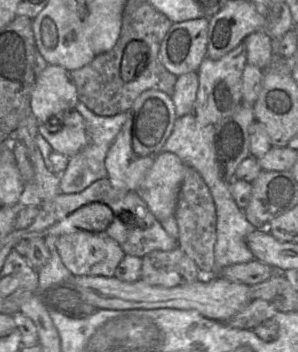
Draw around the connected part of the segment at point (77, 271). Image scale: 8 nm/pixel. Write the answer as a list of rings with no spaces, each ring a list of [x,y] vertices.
[[[81,230],[56,237],[56,250],[64,266],[72,275],[114,277],[115,270],[125,256],[120,245],[99,232]]]

